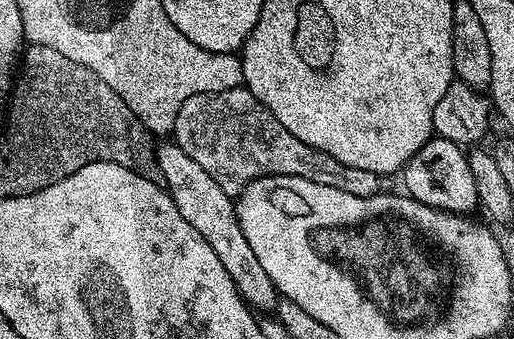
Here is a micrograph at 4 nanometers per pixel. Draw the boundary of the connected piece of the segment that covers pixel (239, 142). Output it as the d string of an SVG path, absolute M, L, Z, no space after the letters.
M245 86L188 98L180 106L180 114L176 114L172 140L192 162L197 162L214 181L220 182L220 190L232 198L261 176L308 178L308 182L332 186L332 190L344 190L344 194L356 194L356 198L368 198L380 192L379 173L344 166L332 154L300 142Z

